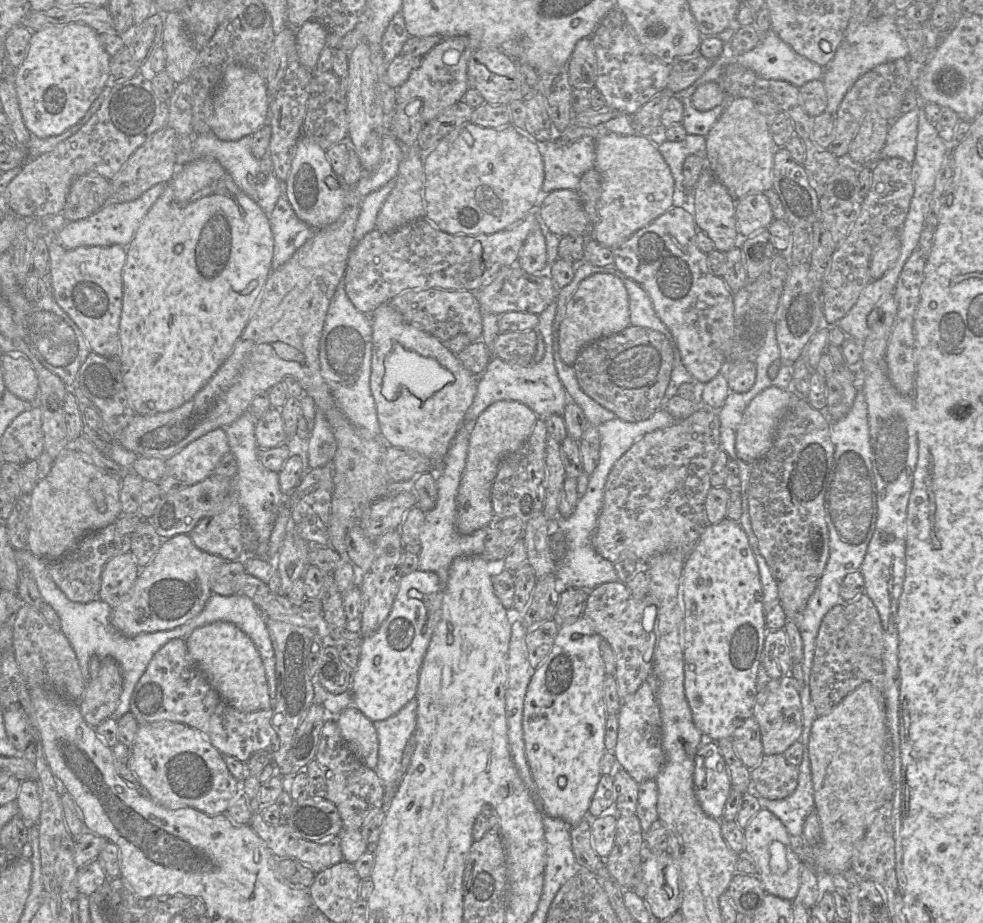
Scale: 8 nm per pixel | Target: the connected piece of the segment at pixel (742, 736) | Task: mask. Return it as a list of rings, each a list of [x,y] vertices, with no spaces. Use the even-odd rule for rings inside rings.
[[[754,716],[735,729],[731,740],[743,764],[750,770],[754,769],[764,755],[760,727]]]

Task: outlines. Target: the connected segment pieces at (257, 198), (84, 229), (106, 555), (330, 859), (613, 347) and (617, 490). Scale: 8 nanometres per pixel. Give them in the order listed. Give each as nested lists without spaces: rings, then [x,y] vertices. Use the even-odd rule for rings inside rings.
[[[213,133],[195,135],[190,161],[204,157],[212,157],[217,160],[230,174],[237,186],[254,200],[269,217],[278,199],[284,194],[284,183],[275,176],[269,155],[266,154],[262,159],[255,158],[251,152],[251,145],[252,135],[247,135],[236,141],[220,140]]]
[[[160,183],[147,190],[139,198],[124,203],[107,203],[96,213],[87,218],[67,222],[56,234],[56,240],[65,249],[72,250],[82,246],[112,246],[127,247],[135,237],[146,214],[161,196],[166,188],[166,183]]]
[[[112,523],[85,536],[71,551],[58,560],[47,561],[47,570],[58,588],[73,602],[88,603],[99,599],[101,575],[105,564],[113,557],[130,552],[130,536],[123,537]]]
[[[260,811],[253,815],[250,826],[274,856],[296,859],[315,874],[343,860],[340,835],[325,841],[309,841],[297,836],[284,823],[268,824],[263,820]]]
[[[630,325],[616,335],[584,346],[573,368],[581,389],[589,397],[621,420],[640,422],[663,406],[673,363],[674,351],[663,334]]]
[[[698,410],[686,419],[638,439],[615,463],[608,475],[598,526],[592,539],[596,552],[613,564],[623,559],[637,559],[645,563],[656,555],[666,553],[684,556],[686,559],[711,524],[705,503],[712,487],[710,471],[720,451],[720,420],[717,410]]]

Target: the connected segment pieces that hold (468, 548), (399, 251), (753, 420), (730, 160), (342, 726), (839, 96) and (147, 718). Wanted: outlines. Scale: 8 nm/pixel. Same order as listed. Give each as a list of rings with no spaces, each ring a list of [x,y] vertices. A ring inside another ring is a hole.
[[[466,418],[456,433],[449,449],[441,462],[437,466],[437,500],[434,508],[425,513],[424,522],[420,528],[419,541],[421,551],[419,557],[419,570],[435,572],[444,589],[449,577],[449,568],[452,561],[459,556],[481,555],[484,552],[484,541],[487,535],[485,529],[478,529],[471,534],[460,534],[455,527],[456,519],[456,496],[458,493],[461,476],[465,468],[469,434],[475,422],[466,424]]]
[[[534,206],[523,220],[505,230],[489,235],[451,235],[435,227],[426,218],[415,220],[390,232],[374,229],[356,243],[349,254],[344,274],[346,295],[356,310],[371,315],[378,306],[388,303],[404,290],[415,287],[437,287],[476,293],[489,284],[501,269],[517,264],[520,250],[527,237],[537,226],[541,225],[538,208]]]
[[[770,387],[759,393],[745,410],[742,423],[736,435],[736,452],[740,459],[755,464],[772,447],[778,423],[793,403],[794,391]]]
[[[733,98],[706,136],[707,166],[735,200],[749,193],[765,193],[773,188],[773,158],[777,150],[769,124],[750,98]]]
[[[354,705],[341,711],[335,721],[339,731],[357,758],[375,769],[378,761],[378,736],[374,723]]]
[[[891,10],[876,19],[862,24],[848,22],[835,56],[826,67],[823,67],[822,82],[827,95],[825,112],[835,115],[848,90],[861,76],[876,66],[900,58],[909,59],[907,43],[896,27],[896,13],[902,12]]]
[[[181,638],[170,640],[155,653],[133,690],[130,712],[139,724],[173,721],[198,729],[222,755],[232,756],[242,763],[246,763],[256,752],[269,749],[274,737],[273,709],[243,712],[226,704],[190,655],[186,640]]]

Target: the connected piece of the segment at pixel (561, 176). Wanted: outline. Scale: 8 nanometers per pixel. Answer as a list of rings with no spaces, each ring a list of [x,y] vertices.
[[[582,137],[569,146],[557,146],[552,140],[536,142],[544,162],[542,193],[560,189],[577,191],[582,175],[595,167],[595,141]]]

